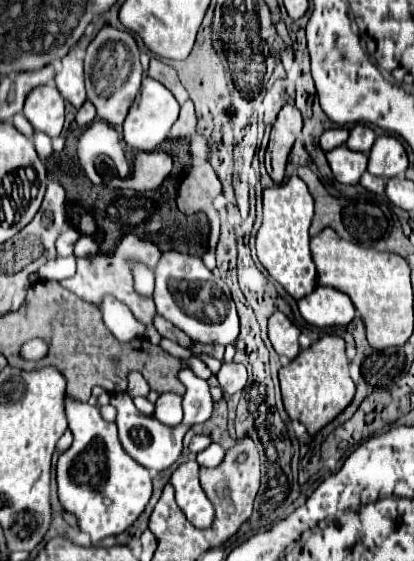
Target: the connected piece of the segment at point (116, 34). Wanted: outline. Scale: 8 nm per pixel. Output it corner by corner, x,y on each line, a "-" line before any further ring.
104,26
86,48
84,72
86,72
88,100
96,106
98,116
112,126
122,126
130,110
130,104
140,92
142,66
140,66
138,56
140,52
132,34
126,30
116,30
112,26

